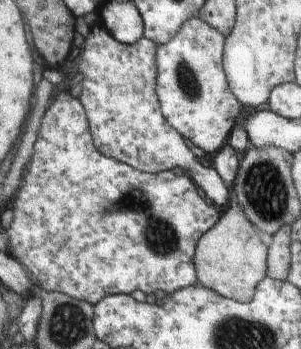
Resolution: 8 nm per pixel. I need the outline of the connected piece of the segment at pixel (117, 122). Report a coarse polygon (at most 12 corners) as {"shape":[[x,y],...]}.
{"shape":[[89,26],[76,57],[96,147],[141,172],[227,185],[159,112],[156,46]]}

